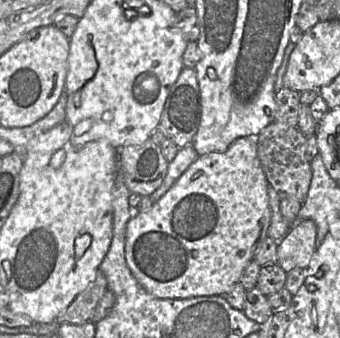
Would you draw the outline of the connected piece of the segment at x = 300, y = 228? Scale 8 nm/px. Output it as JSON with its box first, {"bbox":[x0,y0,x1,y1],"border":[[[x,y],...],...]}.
{"bbox":[277,219,317,272],"border":[[[311,219],[295,222],[289,232],[278,241],[277,263],[285,272],[294,268],[307,269],[316,251],[317,225]]]}

